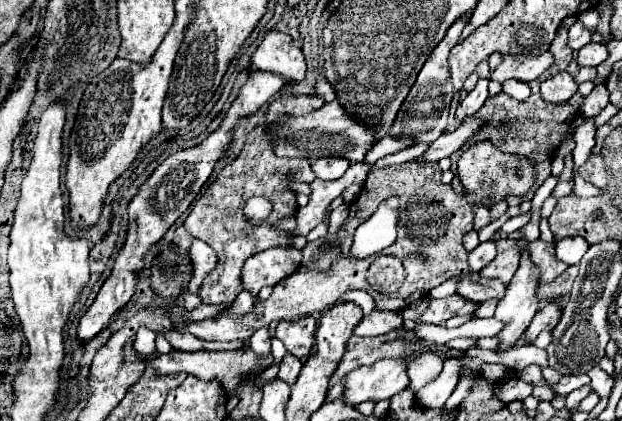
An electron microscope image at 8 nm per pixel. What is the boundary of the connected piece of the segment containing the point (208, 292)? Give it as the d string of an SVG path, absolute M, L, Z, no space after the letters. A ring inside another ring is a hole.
M282 93L280 97L276 97L270 103L266 121L262 125L258 125L254 131L248 133L246 143L242 147L242 153L232 159L226 167L220 169L216 181L208 183L204 187L204 193L200 193L194 203L192 209L184 221L184 227L188 233L196 235L198 239L202 239L204 243L208 243L214 251L216 251L216 267L214 271L210 271L200 287L200 299L202 303L226 303L226 301L234 301L236 295L242 291L240 285L240 269L244 265L244 261L252 255L256 255L258 251L264 251L268 247L274 245L282 245L286 239L286 231L274 229L274 223L286 215L290 215L288 211L298 211L298 203L296 203L296 195L288 189L288 183L292 181L288 177L288 173L292 171L300 171L300 175L296 177L296 181L310 181L314 179L314 173L310 169L308 159L280 159L274 155L274 151L270 149L272 145L266 141L266 125L272 125L278 121L280 115L290 113L290 115L304 115L310 113L314 109L318 109L324 103L322 95L294 95L294 93ZM250 197L266 197L272 203L272 213L268 215L268 219L260 225L254 225L246 215L244 215L244 203Z

